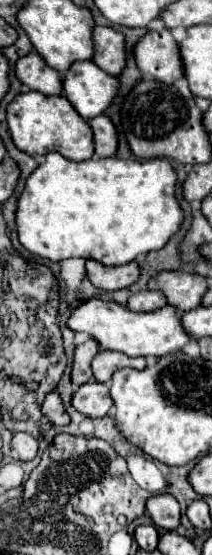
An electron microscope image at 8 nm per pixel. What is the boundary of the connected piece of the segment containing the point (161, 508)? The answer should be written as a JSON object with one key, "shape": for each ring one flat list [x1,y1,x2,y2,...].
{"shape":[[171,494,151,496,147,500,147,512,159,528,175,530,179,526,179,502]]}

